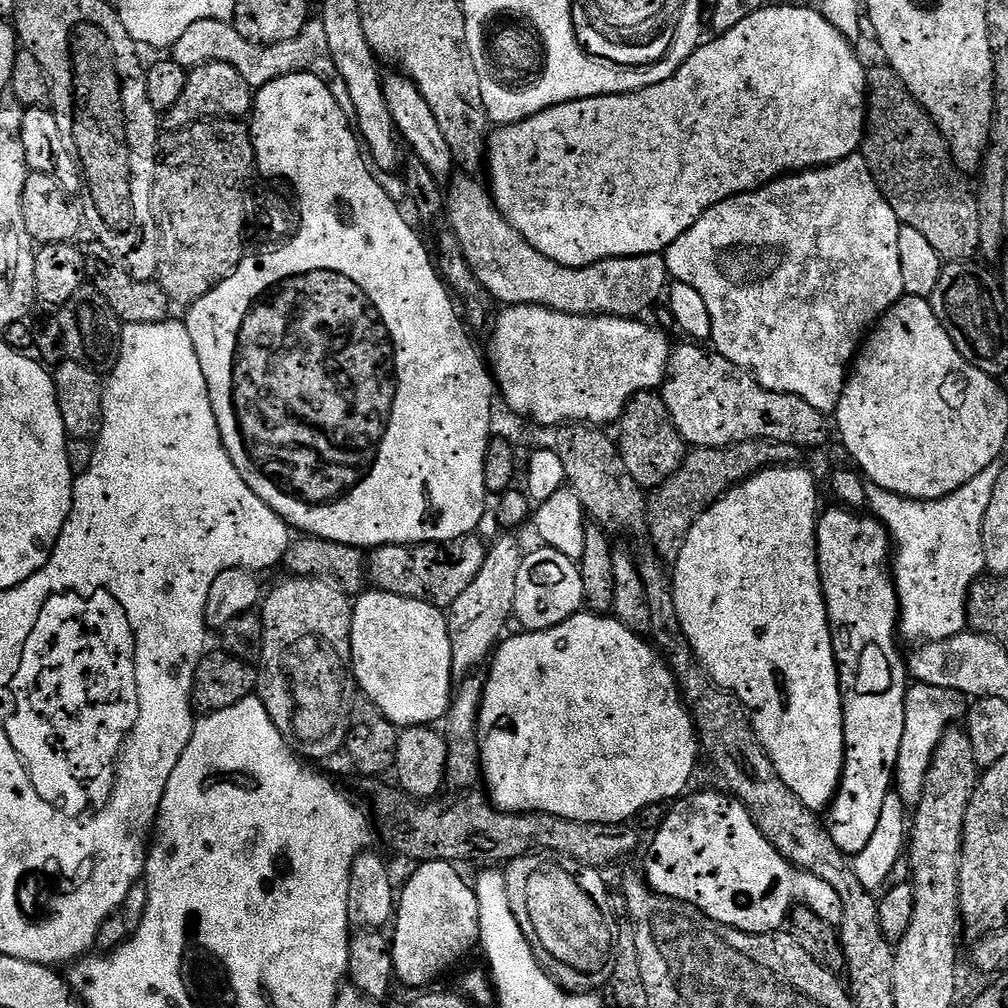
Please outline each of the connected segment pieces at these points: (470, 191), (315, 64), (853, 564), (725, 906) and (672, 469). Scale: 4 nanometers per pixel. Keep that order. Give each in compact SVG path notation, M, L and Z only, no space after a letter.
M463 170L457 171L451 177L452 185L446 188L446 219L448 218L450 231L457 236L461 244L462 254L473 271L474 278L478 280L483 291L494 299L501 300L504 306L514 304L541 304L543 308L553 308L559 312L574 314L575 316L626 316L640 318L645 314L651 304L661 303L666 289L670 284L668 275L668 263L660 254L642 254L641 256L623 256L622 258L610 258L602 262L594 262L585 268L571 268L562 266L546 254L538 254L510 222L496 209L496 201L493 200L491 191L484 188L476 181L475 175Z
M318 18L311 19L298 38L269 45L258 44L242 38L242 34L238 34L235 23L226 20L194 22L194 26L190 26L190 30L186 30L186 34L182 34L182 38L178 38L178 42L172 45L170 59L178 62L178 66L189 70L210 62L229 64L234 66L234 70L238 70L238 74L242 78L246 78L246 82L253 90L259 90L262 86L269 85L270 82L290 74L310 74L326 81L335 100L346 114L354 111L346 82L339 76L339 72L335 68L334 58L332 58L328 46L326 28Z
M843 506L835 507L825 516L823 513L816 522L816 561L820 567L820 585L832 631L836 669L840 675L840 694L844 697L844 774L840 777L836 798L830 805L832 824L830 820L827 829L845 854L855 854L870 842L878 826L882 802L890 795L894 784L902 747L904 703L910 687L910 673L905 657L900 657L900 648L896 645L900 599L896 596L896 582L890 567L890 557L894 552L892 538L875 516Z
M696 792L677 799L668 808L668 816L651 837L652 845L644 856L643 879L658 896L681 900L704 912L712 920L728 924L743 932L762 934L779 932L785 927L793 908L803 906L814 910L822 922L839 923L839 903L829 883L814 874L795 867L792 861L782 858L774 846L758 830L746 806L731 795L720 792Z
M659 391L640 392L629 402L618 421L618 447L620 456L626 462L626 470L630 470L630 478L638 482L645 490L655 490L662 482L666 482L682 466L686 455L684 439L678 434L670 414L666 410L666 402Z

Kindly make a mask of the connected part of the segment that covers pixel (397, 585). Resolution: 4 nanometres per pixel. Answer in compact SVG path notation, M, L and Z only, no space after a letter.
M479 535L463 536L457 540L446 540L435 544L383 544L380 548L371 549L366 560L366 576L372 580L377 589L390 594L398 594L402 598L414 598L418 602L432 604L435 608L447 610L452 607L458 594L478 578L478 570L482 570L482 562L486 551L485 541L479 540Z

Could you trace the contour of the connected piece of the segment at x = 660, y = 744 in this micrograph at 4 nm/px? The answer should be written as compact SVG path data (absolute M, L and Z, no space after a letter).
M587 610L577 612L569 620L563 620L553 628L541 632L524 630L519 634L521 636L509 635L495 649L490 660L492 669L486 675L484 697L481 700L479 733L482 780L484 784L488 783L487 795L497 808L501 808L503 812L545 812L583 824L622 824L631 821L631 816L632 819L639 817L646 806L672 802L685 795L684 787L691 782L692 771L696 768L696 755L699 757L702 752L696 725L693 724L692 713L676 686L672 669L643 635L628 629L612 614L597 614Z

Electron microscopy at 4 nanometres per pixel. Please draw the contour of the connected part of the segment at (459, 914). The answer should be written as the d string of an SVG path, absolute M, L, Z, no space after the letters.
M425 860L417 868L420 869L405 882L404 889L399 889L390 939L395 979L408 988L424 990L435 985L432 983L451 964L458 963L472 947L477 947L479 910L475 887L460 877L455 863Z

